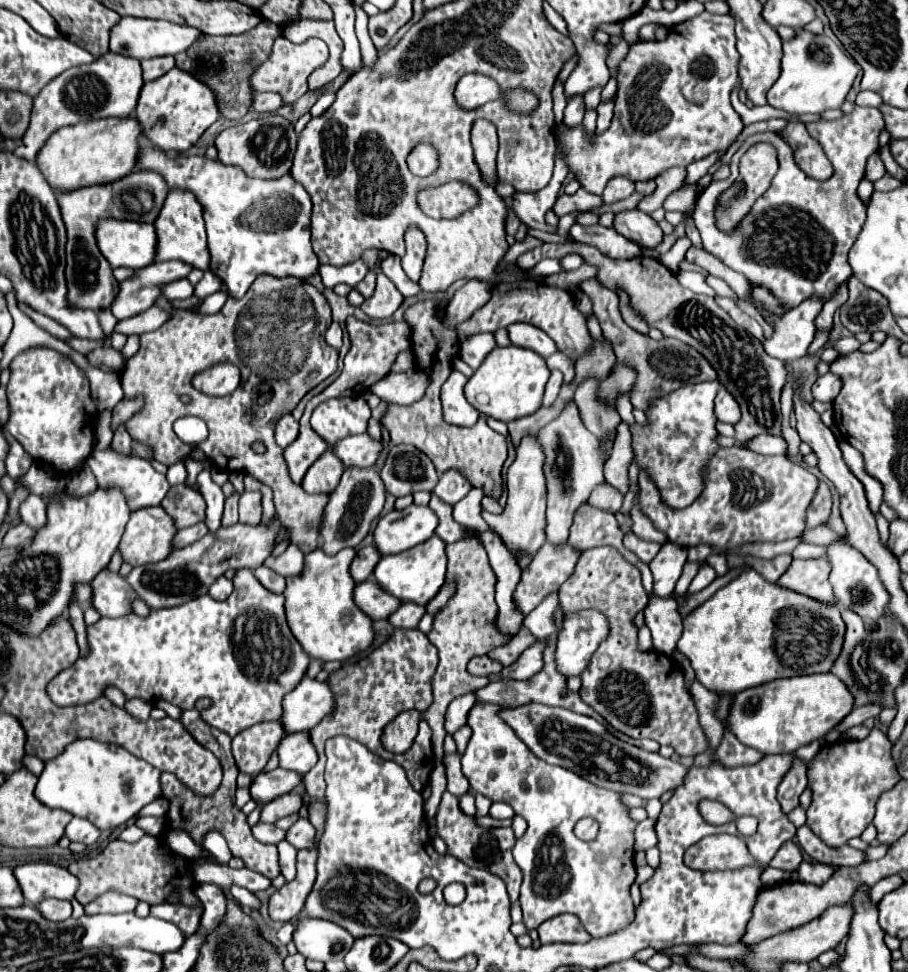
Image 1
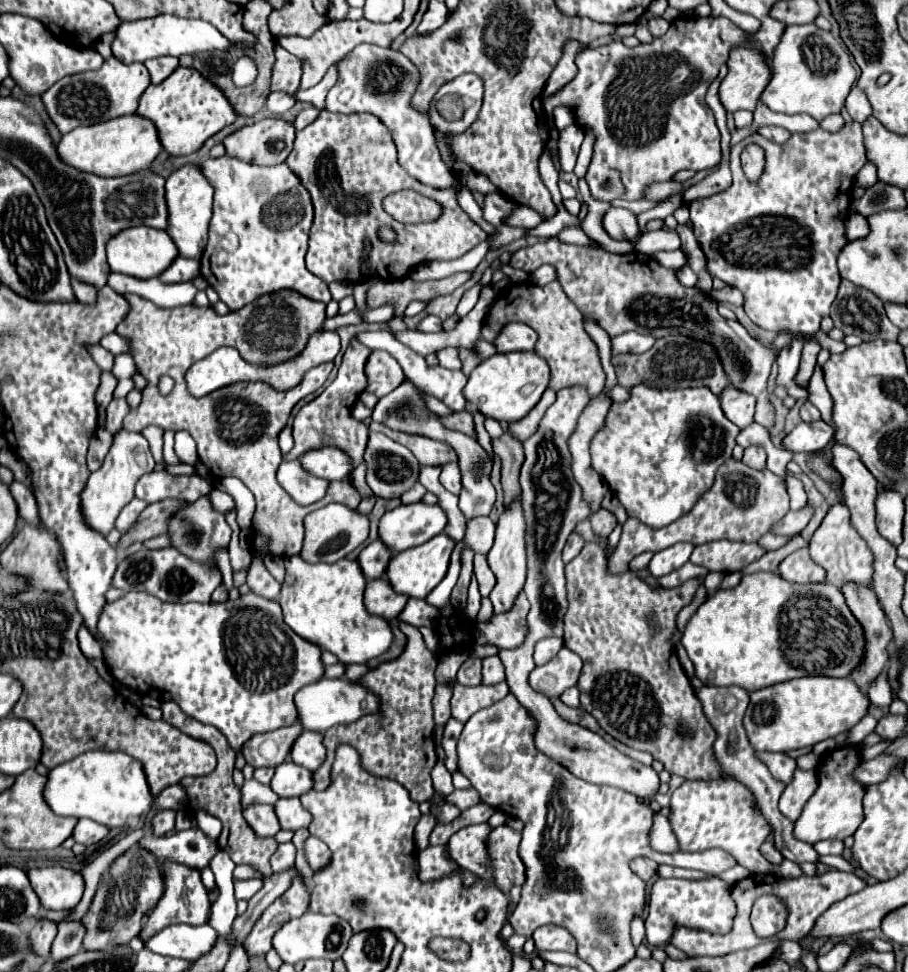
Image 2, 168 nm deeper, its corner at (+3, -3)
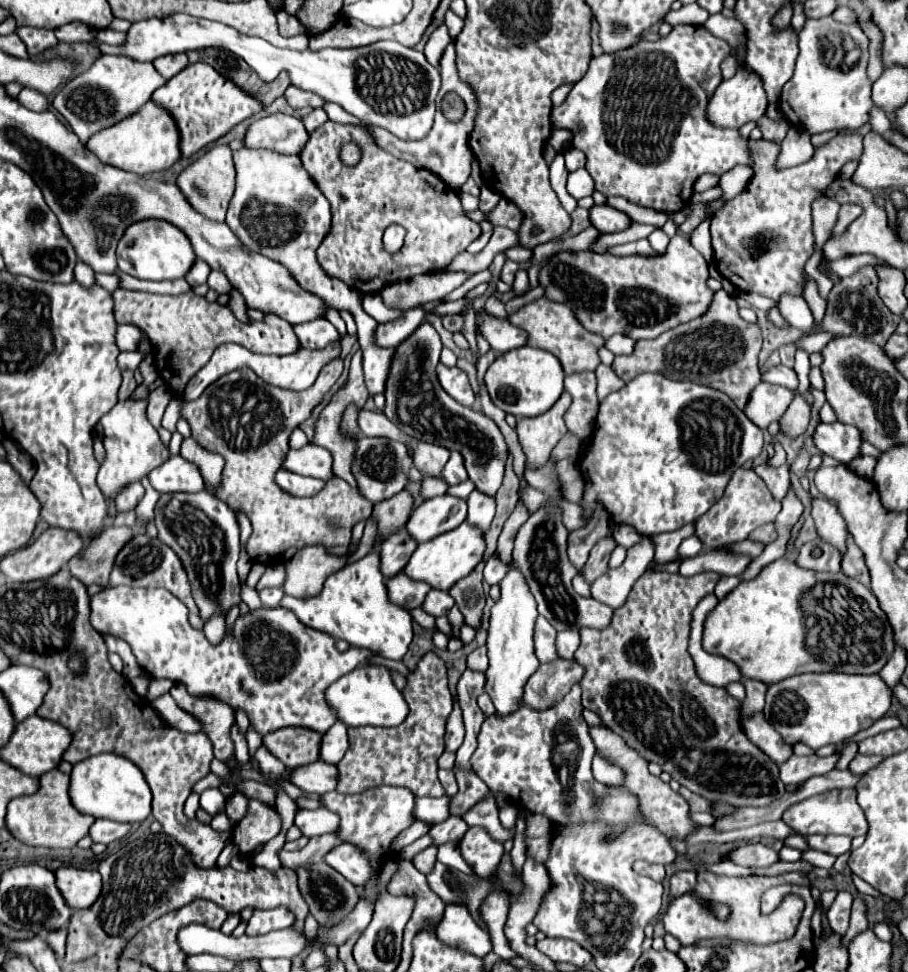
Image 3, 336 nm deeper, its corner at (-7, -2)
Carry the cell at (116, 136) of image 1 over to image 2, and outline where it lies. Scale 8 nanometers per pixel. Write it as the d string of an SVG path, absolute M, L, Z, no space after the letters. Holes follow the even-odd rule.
M137 114L113 118L93 126L79 126L69 134L65 134L57 144L57 154L61 154L61 162L69 162L69 166L81 172L97 174L103 178L125 176L125 174L135 174L139 170L147 170L159 152L161 152L161 142L157 138L153 122Z

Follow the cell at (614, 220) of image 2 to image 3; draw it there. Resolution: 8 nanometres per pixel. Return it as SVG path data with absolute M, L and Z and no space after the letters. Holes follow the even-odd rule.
M593 205L589 211L589 221L599 233L617 233L631 225L631 219L625 213L609 205Z

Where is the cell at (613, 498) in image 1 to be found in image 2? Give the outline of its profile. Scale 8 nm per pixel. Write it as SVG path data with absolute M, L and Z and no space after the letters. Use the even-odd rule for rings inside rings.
M599 508L597 512L593 512L593 514L589 516L589 522L591 522L591 528L593 528L595 534L599 534L599 536L609 536L609 534L613 532L615 524L617 524L617 518L615 518L613 512L609 512L609 510L605 510L605 508Z

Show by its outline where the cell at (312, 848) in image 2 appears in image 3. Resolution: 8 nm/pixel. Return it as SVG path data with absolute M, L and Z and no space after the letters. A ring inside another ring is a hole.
M343 843L327 853L325 861L357 887L371 877L371 861L367 861L367 855L357 845Z

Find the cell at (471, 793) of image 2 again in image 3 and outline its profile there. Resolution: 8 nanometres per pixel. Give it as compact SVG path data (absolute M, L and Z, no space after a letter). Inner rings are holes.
M446 794L441 799L417 797L415 809L413 809L413 819L415 821L427 821L427 823L439 823L439 821L443 821L450 816L450 802L451 797Z

